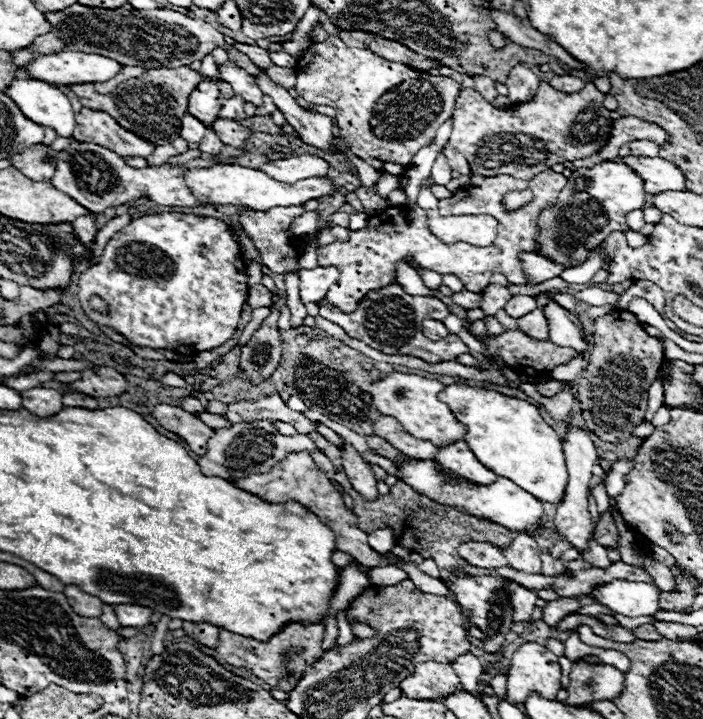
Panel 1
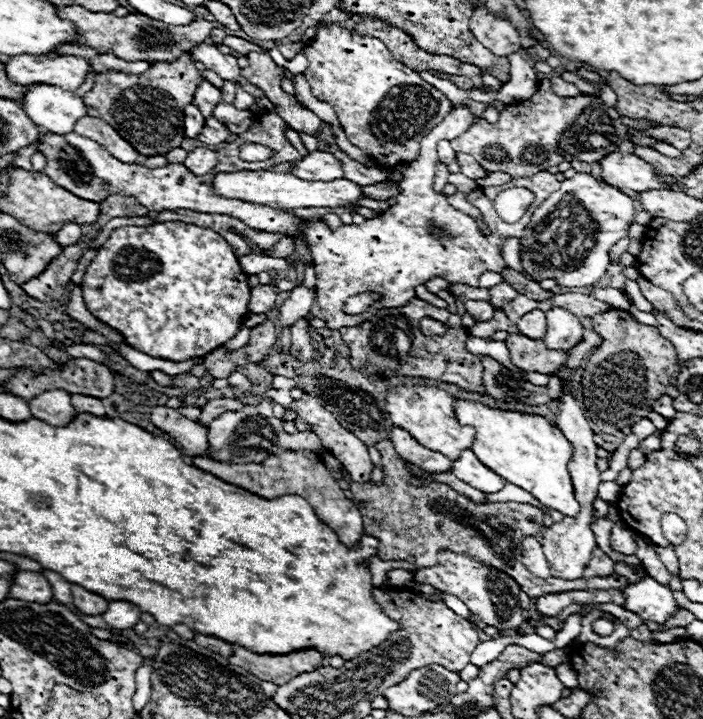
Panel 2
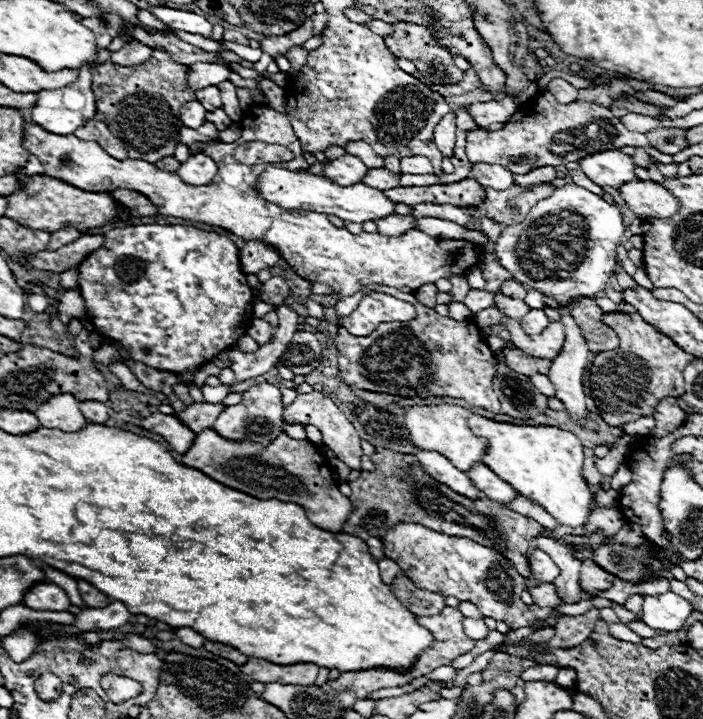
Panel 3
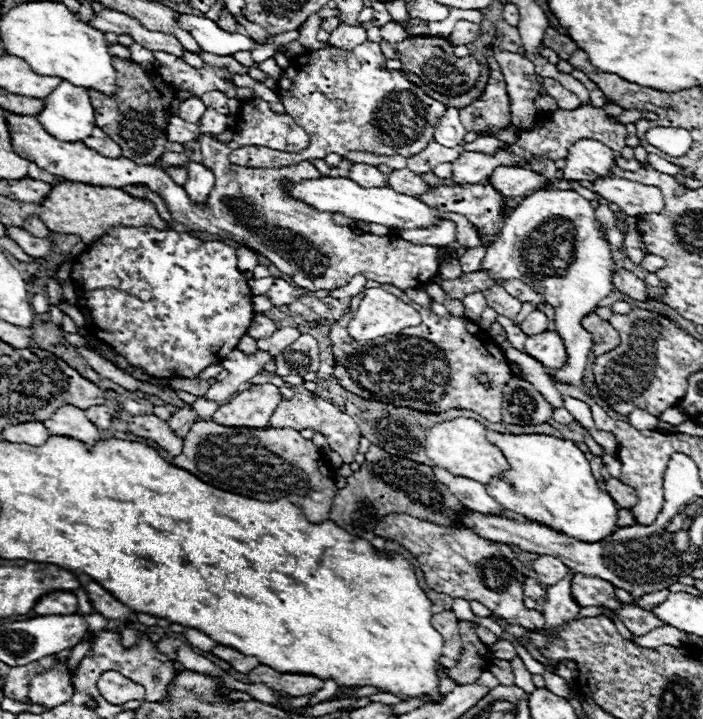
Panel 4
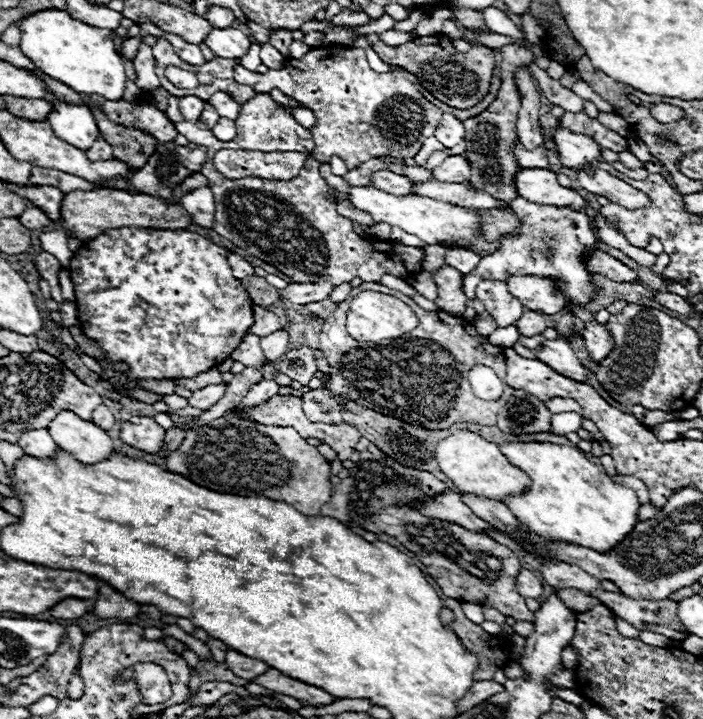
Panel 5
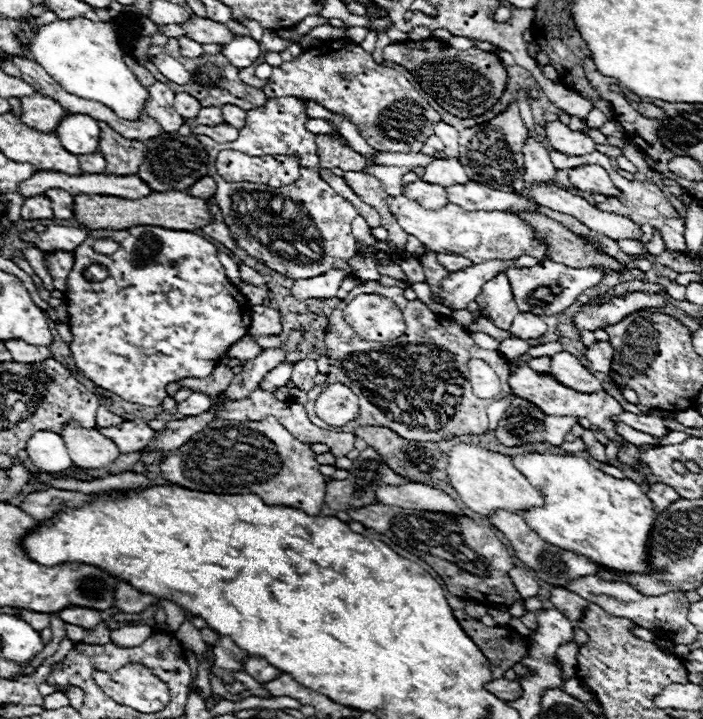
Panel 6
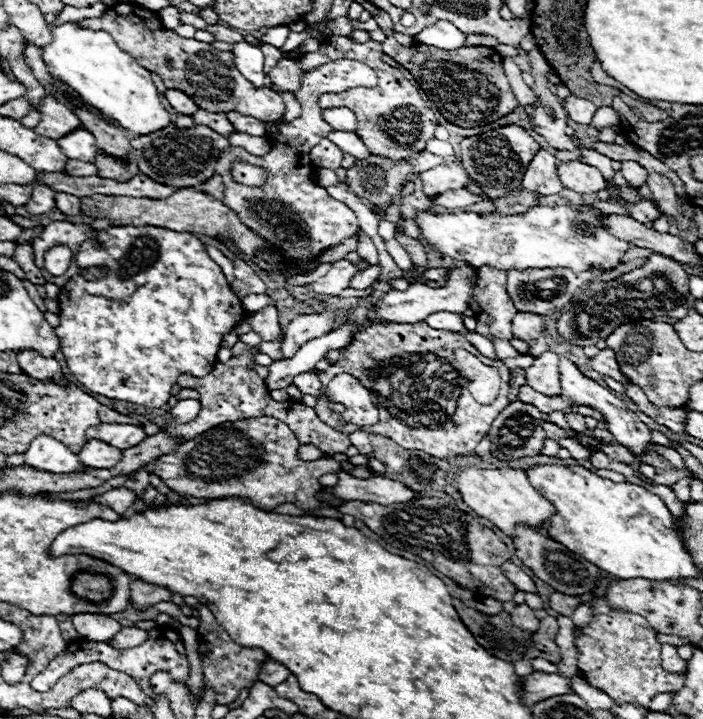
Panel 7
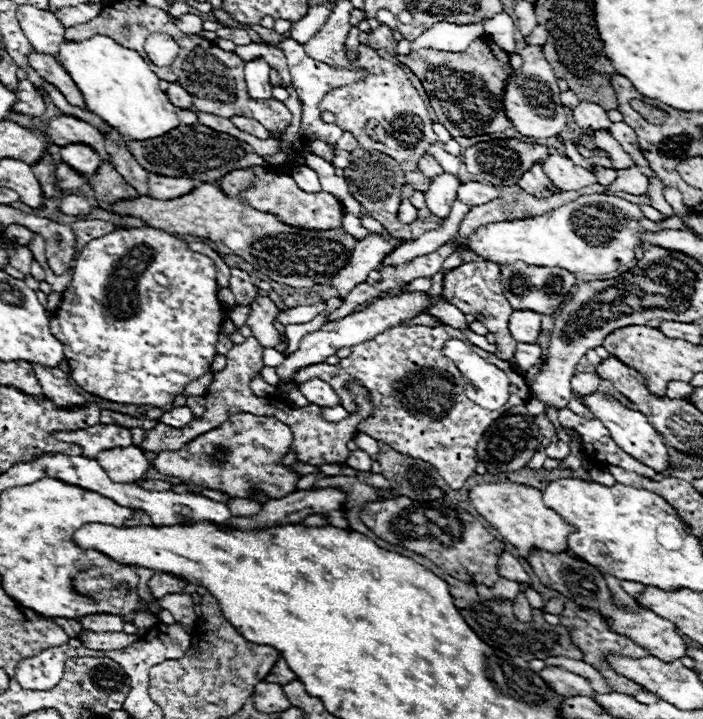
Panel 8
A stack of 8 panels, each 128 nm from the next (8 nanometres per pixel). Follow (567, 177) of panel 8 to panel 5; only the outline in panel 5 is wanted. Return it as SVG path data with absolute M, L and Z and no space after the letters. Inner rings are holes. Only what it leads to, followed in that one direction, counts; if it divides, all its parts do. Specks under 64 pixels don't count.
M588 168L588 170L578 170L578 186L596 194L596 196L604 196L614 204L620 204L624 208L630 210L638 210L648 206L648 196L632 186L628 186L626 182L622 182L620 178L600 170L600 168Z

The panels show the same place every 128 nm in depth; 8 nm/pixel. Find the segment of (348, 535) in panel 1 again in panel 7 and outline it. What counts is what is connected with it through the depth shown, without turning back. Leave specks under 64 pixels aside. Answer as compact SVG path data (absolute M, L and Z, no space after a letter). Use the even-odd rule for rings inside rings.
M272 416L224 422L184 442L178 450L158 456L158 460L154 460L154 474L172 490L194 498L240 496L262 510L272 510L284 502L302 510L314 510L320 506L316 500L316 492L320 490L318 478L328 472L338 474L342 468L334 458L320 458L314 462L298 460L298 446L294 432Z

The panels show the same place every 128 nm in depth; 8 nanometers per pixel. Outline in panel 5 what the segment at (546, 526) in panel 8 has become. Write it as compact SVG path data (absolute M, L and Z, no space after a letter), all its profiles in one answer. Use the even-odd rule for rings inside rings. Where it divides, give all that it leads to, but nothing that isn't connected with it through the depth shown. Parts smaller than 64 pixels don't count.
M460 430L440 440L436 444L436 460L438 460L440 470L458 486L460 492L474 492L478 496L504 502L508 494L520 496L530 490L530 478L522 470L512 466L496 444L484 440L482 436L474 432Z

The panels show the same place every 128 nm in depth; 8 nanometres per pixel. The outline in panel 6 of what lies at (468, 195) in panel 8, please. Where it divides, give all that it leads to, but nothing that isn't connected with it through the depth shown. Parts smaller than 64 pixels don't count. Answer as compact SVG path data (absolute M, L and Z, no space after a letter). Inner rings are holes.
M416 180L412 184L404 184L404 196L414 198L418 204L430 208L430 210L440 210L442 206L450 204L448 194L442 186L428 184L424 180Z

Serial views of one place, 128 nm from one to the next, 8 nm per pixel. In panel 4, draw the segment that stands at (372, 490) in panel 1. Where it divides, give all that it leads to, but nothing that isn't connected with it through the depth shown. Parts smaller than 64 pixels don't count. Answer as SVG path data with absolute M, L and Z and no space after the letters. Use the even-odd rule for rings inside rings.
M294 394L290 400L282 398L278 410L274 410L274 414L270 416L270 426L290 426L292 430L298 432L304 428L312 428L314 432L320 432L322 436L328 438L330 448L338 452L346 464L354 462L354 454L358 452L358 442L362 436L356 422L348 414L338 412L328 400L322 400L318 396L306 396L306 394Z

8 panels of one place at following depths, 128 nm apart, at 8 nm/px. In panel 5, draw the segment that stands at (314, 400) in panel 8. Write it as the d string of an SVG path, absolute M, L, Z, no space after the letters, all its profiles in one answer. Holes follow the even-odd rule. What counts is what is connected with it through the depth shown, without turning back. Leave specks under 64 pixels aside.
M300 346L296 350L290 350L286 356L282 356L278 370L292 380L298 380L302 386L308 386L308 382L316 374L316 360L312 356L312 350L308 346Z

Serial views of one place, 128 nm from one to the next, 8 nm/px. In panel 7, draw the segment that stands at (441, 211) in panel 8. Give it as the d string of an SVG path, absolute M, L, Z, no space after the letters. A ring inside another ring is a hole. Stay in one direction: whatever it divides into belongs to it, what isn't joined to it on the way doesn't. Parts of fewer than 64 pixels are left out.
M442 164L422 172L422 182L424 182L424 194L428 198L434 198L446 190L466 186L468 174L456 164Z

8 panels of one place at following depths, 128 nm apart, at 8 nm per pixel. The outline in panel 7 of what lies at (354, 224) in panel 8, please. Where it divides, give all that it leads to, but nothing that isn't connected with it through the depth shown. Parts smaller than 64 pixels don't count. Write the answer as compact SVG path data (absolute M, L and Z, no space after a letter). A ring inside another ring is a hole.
M359 230L357 253L360 257L368 260L371 266L379 264L378 252L371 239L362 230Z

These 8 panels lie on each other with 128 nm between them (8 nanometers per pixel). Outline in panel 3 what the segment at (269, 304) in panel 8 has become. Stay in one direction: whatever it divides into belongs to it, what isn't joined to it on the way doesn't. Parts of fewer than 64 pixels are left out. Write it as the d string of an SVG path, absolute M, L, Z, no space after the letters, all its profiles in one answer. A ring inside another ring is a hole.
M254 318L254 320L250 322L248 336L252 336L258 344L266 344L266 342L272 340L272 336L274 336L274 328L272 328L266 320L262 320L262 318Z

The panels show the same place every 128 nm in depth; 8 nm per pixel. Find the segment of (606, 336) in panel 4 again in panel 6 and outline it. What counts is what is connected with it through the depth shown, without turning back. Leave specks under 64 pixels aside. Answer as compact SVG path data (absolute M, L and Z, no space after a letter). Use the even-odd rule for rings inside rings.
M596 342L590 350L586 350L590 368L602 374L612 374L612 354L614 348L610 342Z

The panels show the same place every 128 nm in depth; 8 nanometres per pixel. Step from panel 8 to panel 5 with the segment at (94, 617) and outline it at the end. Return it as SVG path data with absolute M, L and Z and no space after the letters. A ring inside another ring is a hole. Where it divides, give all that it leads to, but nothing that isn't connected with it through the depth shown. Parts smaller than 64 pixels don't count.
M66 598L62 602L58 602L50 614L54 618L62 618L62 620L78 620L78 618L84 618L88 614L88 606L84 600L78 600L78 598Z

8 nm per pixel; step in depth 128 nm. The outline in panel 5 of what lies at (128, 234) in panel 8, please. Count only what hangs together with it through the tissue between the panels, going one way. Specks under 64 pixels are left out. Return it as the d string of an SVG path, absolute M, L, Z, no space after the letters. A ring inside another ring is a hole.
M116 228L116 230L108 230L88 242L84 242L80 246L80 250L74 252L74 258L68 266L70 270L70 278L72 278L72 284L74 284L74 292L76 292L76 308L78 308L78 324L82 328L82 332L92 338L100 348L102 352L106 354L106 360L108 362L100 362L102 370L104 370L104 376L106 380L110 382L116 380L118 384L112 384L116 388L116 392L124 394L124 396L130 396L130 388L140 388L140 380L174 380L174 378L194 378L206 370L210 370L212 366L218 366L222 360L226 360L230 356L232 350L236 350L236 346L242 342L242 338L248 334L252 322L254 322L254 314L252 314L252 300L248 296L248 292L244 290L242 282L236 280L232 276L232 270L228 266L228 250L226 248L220 248L216 246L214 242L202 238L200 234L196 232L188 232L188 230L156 230L156 228ZM116 364L128 364L130 366L130 372L128 374L120 374L116 370Z

